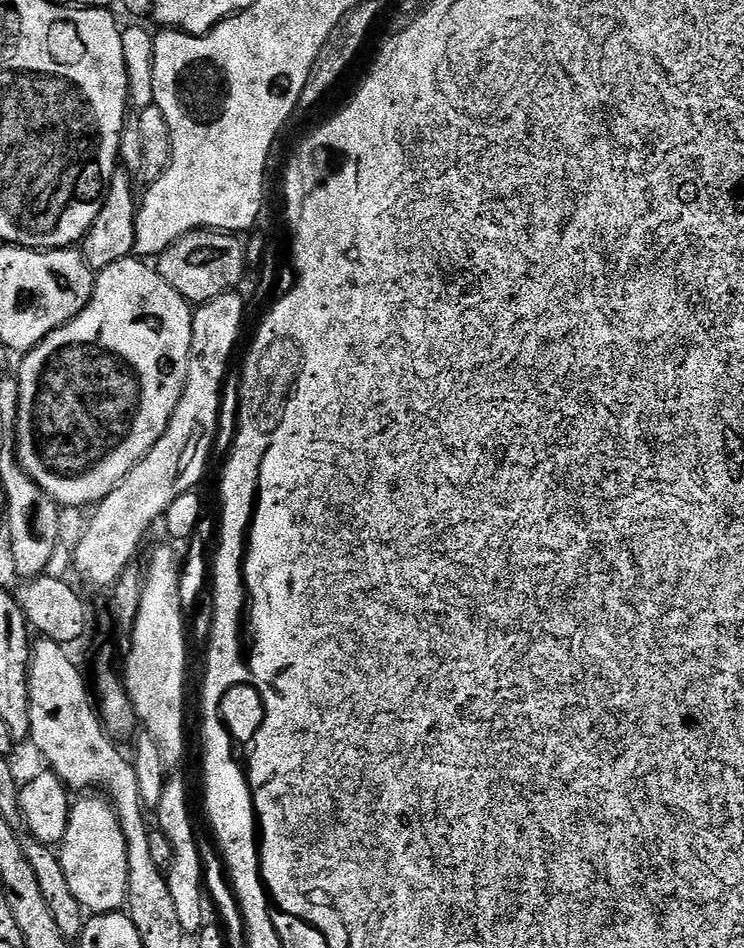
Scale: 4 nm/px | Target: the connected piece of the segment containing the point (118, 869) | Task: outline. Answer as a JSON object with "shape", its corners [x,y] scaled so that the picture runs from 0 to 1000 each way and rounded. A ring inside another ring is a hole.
{"shape":[[[121,838],[95,849],[86,885],[78,891],[81,912],[94,934],[94,943],[124,964],[160,961],[171,950],[173,909],[169,908],[168,881],[149,847]]]}

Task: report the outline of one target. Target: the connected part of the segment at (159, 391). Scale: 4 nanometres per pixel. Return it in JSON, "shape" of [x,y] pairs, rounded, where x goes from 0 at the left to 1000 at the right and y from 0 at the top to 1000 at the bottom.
{"shape":[[[173,272],[164,276],[153,276],[153,281],[142,281],[133,284],[132,290],[126,295],[124,306],[124,318],[117,321],[106,331],[94,340],[89,340],[78,348],[73,348],[56,361],[51,361],[48,367],[31,372],[24,392],[24,443],[22,451],[22,475],[27,491],[73,525],[73,530],[91,536],[113,536],[128,534],[153,517],[185,492],[188,485],[194,485],[208,467],[222,458],[223,451],[228,448],[230,439],[239,428],[241,421],[245,420],[246,409],[251,405],[253,380],[257,378],[257,348],[258,335],[261,330],[259,322],[234,306],[215,291],[203,277],[195,276],[188,272]]]}

